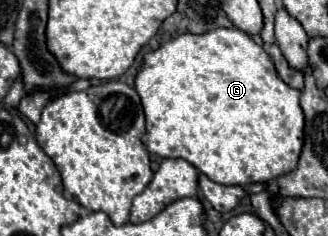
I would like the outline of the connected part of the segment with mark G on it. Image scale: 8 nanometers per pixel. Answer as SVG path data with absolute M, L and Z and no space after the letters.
M214 28L204 34L184 32L160 48L146 52L134 78L134 88L140 94L146 116L142 142L148 152L160 158L184 158L210 180L226 186L270 182L296 168L304 140L300 90L292 90L280 82L264 48L238 28Z

